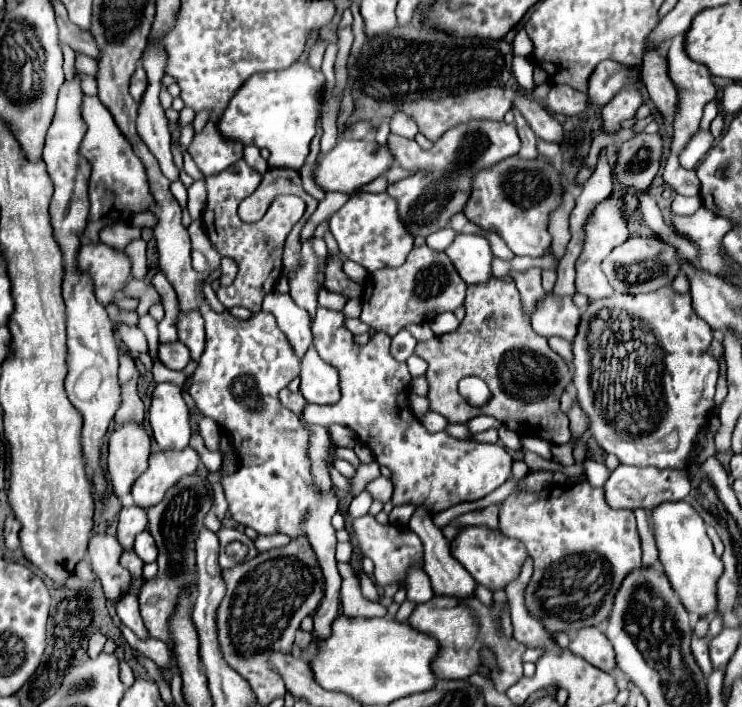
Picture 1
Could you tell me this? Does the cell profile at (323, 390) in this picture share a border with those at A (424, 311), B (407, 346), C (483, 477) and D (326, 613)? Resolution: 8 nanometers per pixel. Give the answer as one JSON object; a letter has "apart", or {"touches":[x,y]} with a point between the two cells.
{"A":"apart","B":"apart","C":{"touches":[339,379]},"D":{"touches":[300,367]}}

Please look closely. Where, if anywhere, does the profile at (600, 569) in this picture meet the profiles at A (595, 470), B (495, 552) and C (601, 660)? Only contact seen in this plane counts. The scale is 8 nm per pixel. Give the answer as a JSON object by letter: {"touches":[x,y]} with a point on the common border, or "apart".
{"A":{"touches":[592,485]},"B":{"touches":[515,539]},"C":{"touches":[583,628]}}

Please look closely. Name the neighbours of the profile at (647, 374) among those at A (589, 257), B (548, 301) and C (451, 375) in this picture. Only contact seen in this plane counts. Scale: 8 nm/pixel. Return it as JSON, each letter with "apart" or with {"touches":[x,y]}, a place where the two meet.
{"A":{"touches":[602,297]},"B":{"touches":[577,326]},"C":{"touches":[571,372]}}

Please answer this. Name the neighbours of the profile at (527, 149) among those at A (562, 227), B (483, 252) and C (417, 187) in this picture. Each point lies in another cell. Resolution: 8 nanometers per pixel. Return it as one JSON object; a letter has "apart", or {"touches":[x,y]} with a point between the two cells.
{"A":"apart","B":"apart","C":{"touches":[518,136]}}

